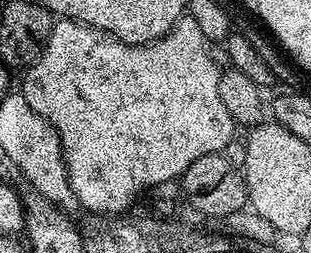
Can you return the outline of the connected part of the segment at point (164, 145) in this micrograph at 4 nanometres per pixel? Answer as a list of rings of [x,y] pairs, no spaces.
[[[189,17],[179,19],[178,24],[155,43],[125,43],[114,35],[109,35],[107,31],[77,23],[74,19],[59,18],[55,22],[40,57],[25,72],[26,80],[20,87],[20,93],[28,101],[28,105],[32,105],[32,109],[36,109],[36,113],[44,116],[56,129],[62,146],[62,160],[66,162],[66,179],[70,182],[72,193],[76,193],[79,208],[87,207],[90,210],[88,212],[95,216],[121,216],[131,210],[129,207],[137,201],[138,195],[145,196],[152,186],[161,185],[161,181],[167,177],[182,175],[188,165],[192,165],[192,161],[227,150],[225,147],[229,145],[230,138],[236,131],[236,124],[220,99],[217,88],[220,68],[214,64],[209,49],[211,50],[208,40],[204,33],[200,33],[200,25],[196,25],[196,21]]]

